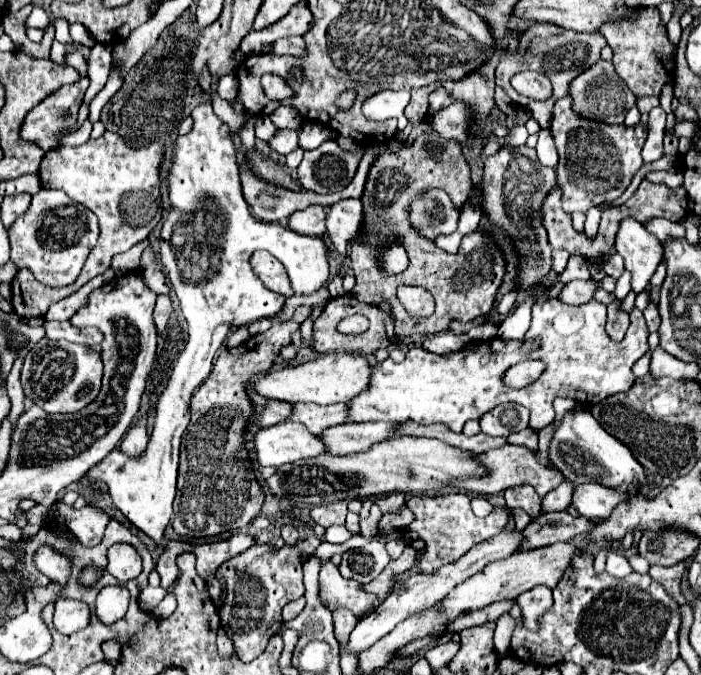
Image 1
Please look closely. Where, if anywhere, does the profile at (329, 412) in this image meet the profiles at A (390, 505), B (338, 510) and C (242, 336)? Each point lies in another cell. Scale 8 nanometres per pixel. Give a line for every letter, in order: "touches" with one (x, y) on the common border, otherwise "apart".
A: apart
B: apart
C: apart

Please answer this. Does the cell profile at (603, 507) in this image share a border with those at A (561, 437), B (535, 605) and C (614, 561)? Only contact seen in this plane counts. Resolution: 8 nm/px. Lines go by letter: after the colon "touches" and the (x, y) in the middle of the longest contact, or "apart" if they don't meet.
A: touches (603, 484)
B: apart
C: apart

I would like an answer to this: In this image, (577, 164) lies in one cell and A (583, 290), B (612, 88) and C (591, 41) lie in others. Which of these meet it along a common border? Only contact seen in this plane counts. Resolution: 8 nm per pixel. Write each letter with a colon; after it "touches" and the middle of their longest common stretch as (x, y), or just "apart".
A: apart
B: touches (589, 119)
C: touches (556, 102)

